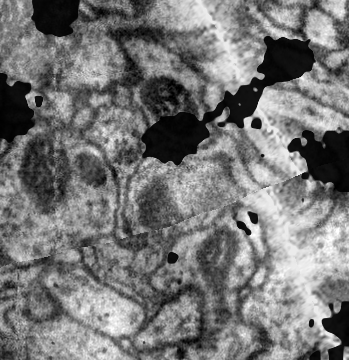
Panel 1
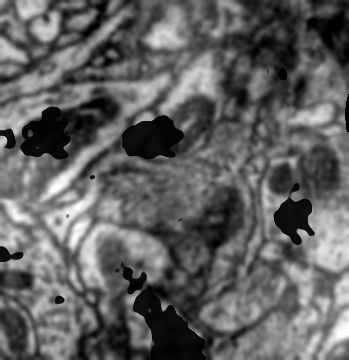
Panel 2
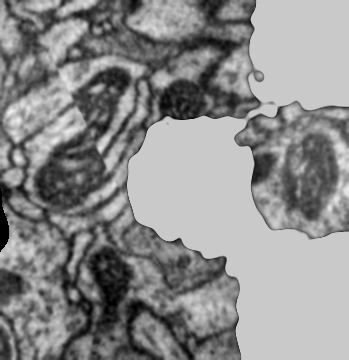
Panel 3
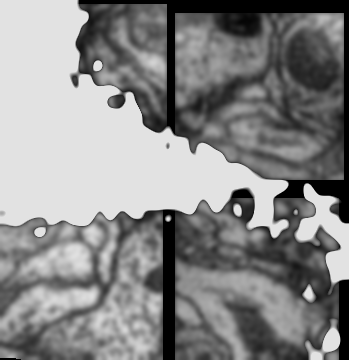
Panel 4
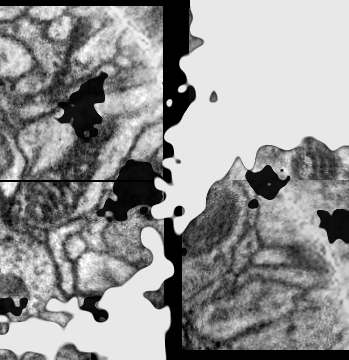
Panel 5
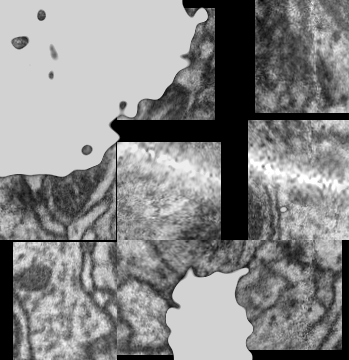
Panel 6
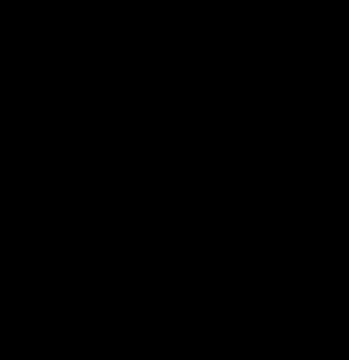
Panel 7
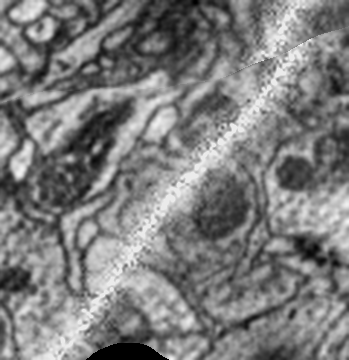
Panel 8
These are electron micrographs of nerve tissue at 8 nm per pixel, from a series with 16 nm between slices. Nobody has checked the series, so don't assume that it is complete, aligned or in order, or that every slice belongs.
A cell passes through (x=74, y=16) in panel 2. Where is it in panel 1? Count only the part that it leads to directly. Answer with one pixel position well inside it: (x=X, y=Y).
(x=289, y=18)

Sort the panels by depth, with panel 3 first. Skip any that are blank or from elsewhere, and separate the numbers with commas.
3, 1, 2, 6, 8, 5, 4

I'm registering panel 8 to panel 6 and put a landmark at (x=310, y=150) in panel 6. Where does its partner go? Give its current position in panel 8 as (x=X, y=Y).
(x=326, y=128)

